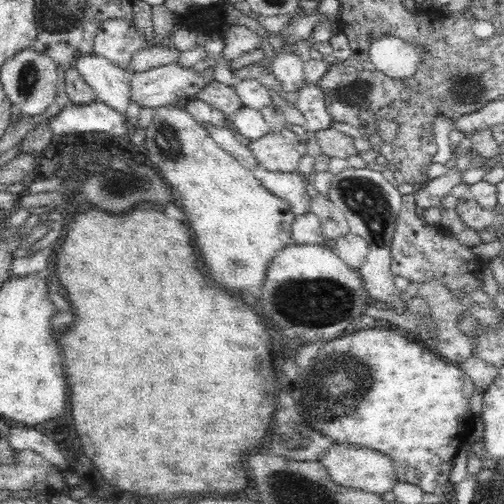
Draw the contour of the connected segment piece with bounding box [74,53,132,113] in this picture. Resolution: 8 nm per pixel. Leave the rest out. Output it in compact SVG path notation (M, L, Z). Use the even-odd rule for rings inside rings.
M84 54L74 64L74 69L106 105L125 113L130 102L130 80L128 69L112 64L103 56Z

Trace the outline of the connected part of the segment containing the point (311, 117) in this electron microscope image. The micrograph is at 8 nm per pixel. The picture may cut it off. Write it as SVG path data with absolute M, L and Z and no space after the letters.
M306 80L299 88L295 107L306 119L304 127L308 131L326 130L333 122L326 108L324 91L318 85L312 85Z

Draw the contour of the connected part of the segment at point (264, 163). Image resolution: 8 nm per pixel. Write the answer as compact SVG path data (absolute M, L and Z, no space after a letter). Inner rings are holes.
M271 130L262 139L251 141L248 148L264 170L290 173L298 170L301 159L298 146L279 132Z

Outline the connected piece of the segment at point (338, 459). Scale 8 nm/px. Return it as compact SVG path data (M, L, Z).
M333 443L332 448L324 452L319 462L325 467L327 476L336 484L354 490L383 495L392 491L399 481L394 469L394 460L382 452L358 445Z

